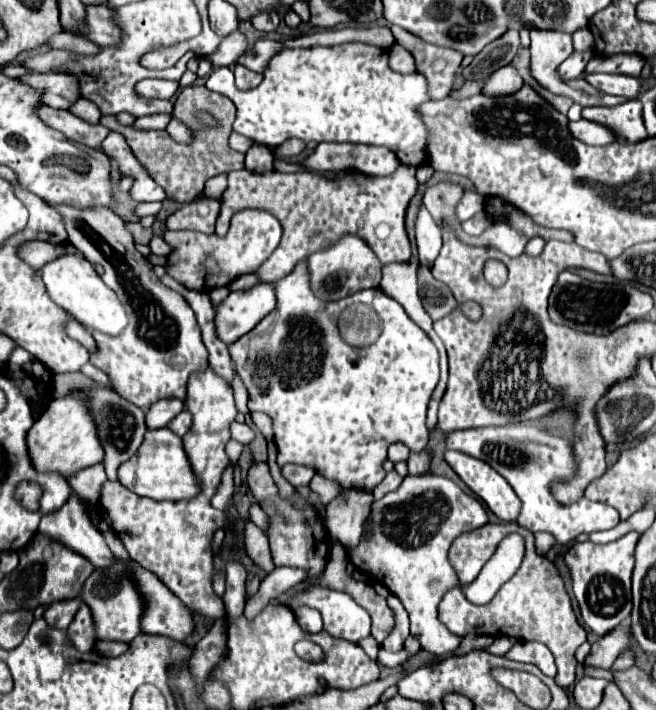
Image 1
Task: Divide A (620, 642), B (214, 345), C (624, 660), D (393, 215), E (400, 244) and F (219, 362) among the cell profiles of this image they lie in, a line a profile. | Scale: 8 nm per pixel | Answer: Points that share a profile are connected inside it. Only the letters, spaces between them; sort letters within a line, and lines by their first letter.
A
B F
C
D E

